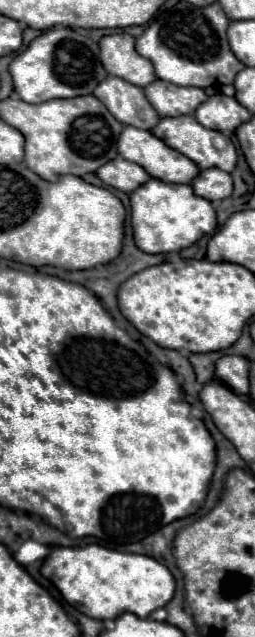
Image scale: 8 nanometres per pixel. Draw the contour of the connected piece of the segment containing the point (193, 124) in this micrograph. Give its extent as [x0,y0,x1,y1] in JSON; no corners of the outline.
[151,116,237,172]

